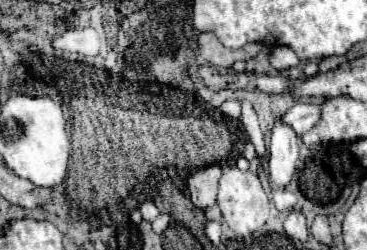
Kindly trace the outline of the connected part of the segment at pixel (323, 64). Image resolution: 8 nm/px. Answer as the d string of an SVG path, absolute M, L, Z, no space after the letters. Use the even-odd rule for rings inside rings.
M344 55L344 57L326 57L326 59L322 59L322 61L320 61L318 69L320 69L320 73L326 73L326 71L332 71L332 69L336 69L338 65L346 63L346 61L348 61L348 59L346 59L346 55Z

